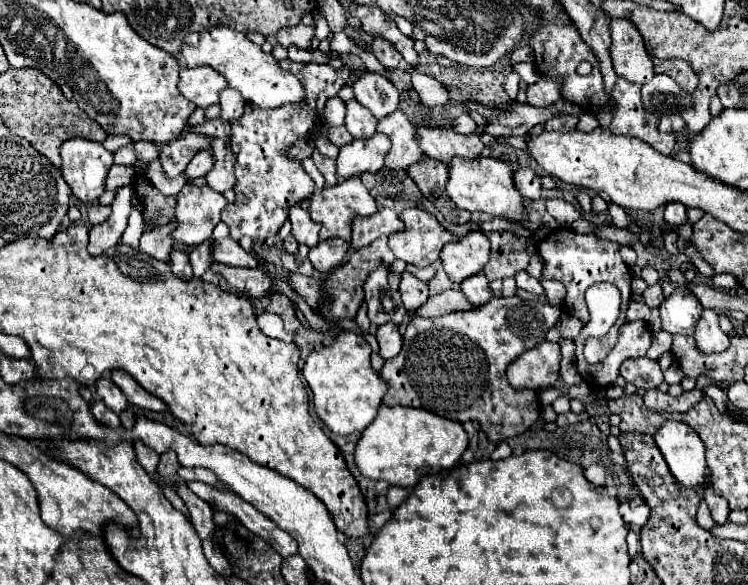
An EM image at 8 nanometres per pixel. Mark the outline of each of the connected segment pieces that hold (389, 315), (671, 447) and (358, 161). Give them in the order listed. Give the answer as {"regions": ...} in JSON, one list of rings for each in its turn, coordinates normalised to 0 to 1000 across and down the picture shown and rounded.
{"regions":[[[[501,460],[493,467],[485,494],[488,494],[488,515],[491,515],[491,538],[499,556],[512,552],[531,552],[536,556],[539,542],[544,538],[544,528],[539,528],[533,497],[523,497],[517,487],[517,460]]],[[[889,720],[873,744],[876,757],[910,832],[940,836],[951,826],[937,747],[910,720]]],[[[501,227],[488,241],[472,238],[469,244],[456,251],[456,262],[451,268],[451,299],[464,306],[488,292],[504,296],[512,285],[520,248],[520,234],[515,234],[512,227]]]]}

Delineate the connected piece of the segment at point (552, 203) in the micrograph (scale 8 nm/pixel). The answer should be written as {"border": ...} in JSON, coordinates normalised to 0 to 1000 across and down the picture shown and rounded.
{"border":[[[731,340],[729,354],[731,354],[731,364],[739,368],[747,378],[747,385],[753,385],[753,388],[761,388],[766,378],[771,378],[777,371],[777,364],[753,340]]]}

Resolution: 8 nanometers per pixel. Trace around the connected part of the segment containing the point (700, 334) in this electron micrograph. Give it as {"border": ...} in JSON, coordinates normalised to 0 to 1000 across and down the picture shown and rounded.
{"border":[[[940,528],[929,566],[929,583],[940,603],[959,603],[975,593],[975,576],[961,559],[959,532]]]}

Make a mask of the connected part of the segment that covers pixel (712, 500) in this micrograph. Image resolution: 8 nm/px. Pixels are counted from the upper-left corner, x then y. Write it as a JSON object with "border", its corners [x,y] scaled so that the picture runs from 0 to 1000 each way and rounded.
{"border":[[[945,832],[943,843],[940,843],[940,850],[943,850],[945,863],[948,863],[948,874],[951,874],[953,891],[961,894],[961,897],[972,894],[972,891],[975,891],[975,877],[977,877],[972,856],[964,853],[964,846],[959,846],[959,843],[953,839],[953,832]]]}

